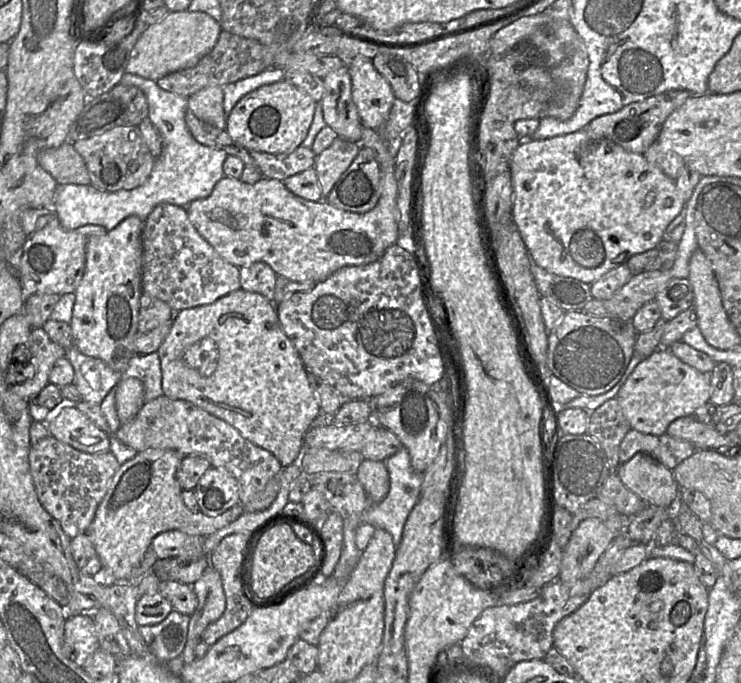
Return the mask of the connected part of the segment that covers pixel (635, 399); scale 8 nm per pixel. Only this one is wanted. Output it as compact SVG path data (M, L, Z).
M666 348L657 349L643 359L616 395L622 412L632 429L660 436L669 425L694 412L710 401L709 374L703 374L682 362Z

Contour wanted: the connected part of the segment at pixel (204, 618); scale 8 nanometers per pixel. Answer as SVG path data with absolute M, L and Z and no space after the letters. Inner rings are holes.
M209 565L204 574L192 585L197 597L197 608L190 616L187 641L201 641L203 631L217 621L225 610L225 596L219 573Z

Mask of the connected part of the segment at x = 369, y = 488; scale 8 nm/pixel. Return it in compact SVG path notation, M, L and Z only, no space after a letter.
M363 460L356 471L357 479L363 486L365 493L370 500L370 506L366 509L372 508L374 505L381 503L386 497L389 490L389 474L383 461Z

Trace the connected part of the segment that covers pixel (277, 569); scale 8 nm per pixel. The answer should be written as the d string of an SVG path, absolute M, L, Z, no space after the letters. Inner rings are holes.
M277 525L261 538L249 564L249 588L256 599L276 597L293 582L302 577L315 561L313 549L299 540L290 526Z

